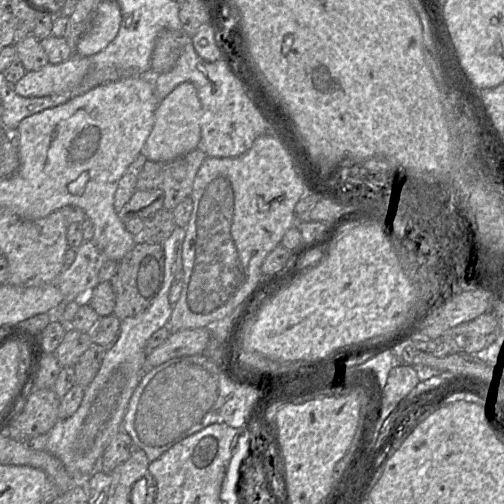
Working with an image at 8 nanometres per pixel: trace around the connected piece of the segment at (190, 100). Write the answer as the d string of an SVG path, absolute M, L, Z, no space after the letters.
M190 82L179 84L159 102L154 113L153 128L141 153L147 160L168 162L196 149L200 141L201 117L202 106L195 86Z

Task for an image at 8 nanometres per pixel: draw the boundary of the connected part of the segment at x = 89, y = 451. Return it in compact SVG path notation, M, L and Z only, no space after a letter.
M176 226L171 235L162 243L164 250L164 279L162 288L150 306L142 313L127 317L120 321L120 333L115 344L108 349L103 357L101 366L92 380L84 388L84 395L79 408L68 418L58 419L48 433L46 451L58 458L67 472L75 479L75 485L86 485L88 478L99 470L101 456L110 440L122 429L122 422L129 401L146 372L146 343L160 328L167 326L172 313L172 305L168 294L177 274L182 273L182 245L186 235L186 228Z

